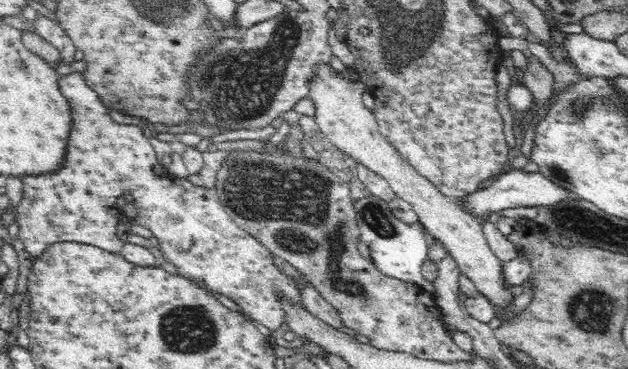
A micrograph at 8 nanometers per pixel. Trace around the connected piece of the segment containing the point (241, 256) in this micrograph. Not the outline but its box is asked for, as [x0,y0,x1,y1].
[16,73,302,331]

